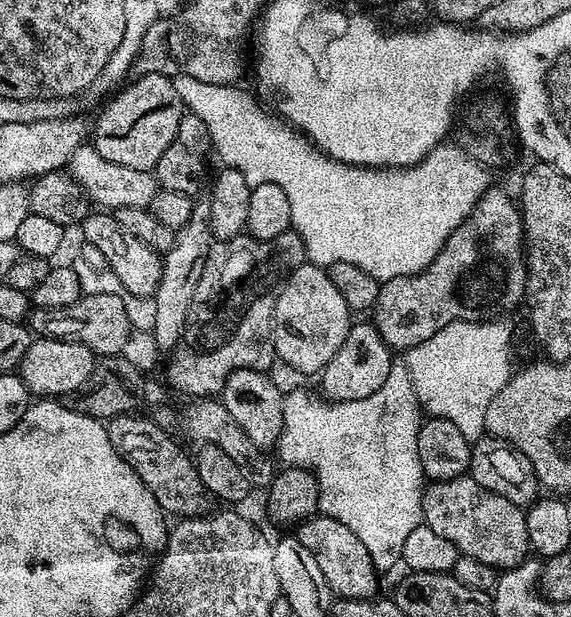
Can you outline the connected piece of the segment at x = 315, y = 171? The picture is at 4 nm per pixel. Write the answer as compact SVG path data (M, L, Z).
M181 75L174 78L174 83L177 87L177 95L183 100L186 112L195 113L197 119L203 120L205 127L209 127L211 148L214 156L216 158L220 157L223 160L222 164L224 166L233 167L237 171L241 171L241 175L245 175L245 183L249 183L253 187L261 183L277 183L277 187L281 187L281 191L285 191L286 197L289 198L291 229L305 243L307 261L310 264L322 265L324 267L328 267L333 263L355 264L363 271L368 272L369 275L375 277L380 283L389 279L397 279L405 275L419 273L425 267L429 267L429 263L433 263L433 259L442 251L444 243L449 239L449 235L453 235L453 231L457 231L457 227L461 227L461 223L471 213L471 208L480 201L483 194L489 188L489 182L487 182L488 170L480 162L476 161L467 152L466 148L459 146L458 149L457 146L451 145L452 143L439 145L429 155L425 155L423 161L418 161L416 165L411 165L408 169L365 169L362 165L346 165L340 161L333 160L323 150L315 148L298 129L292 129L290 125L284 123L278 116L270 115L271 117L267 117L268 110L266 108L263 108L264 110L259 109L260 102L254 96L251 98L245 90L239 89L240 86L238 84L218 85L217 83L201 83L201 79L193 79L189 75Z

